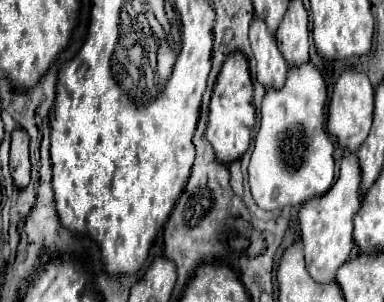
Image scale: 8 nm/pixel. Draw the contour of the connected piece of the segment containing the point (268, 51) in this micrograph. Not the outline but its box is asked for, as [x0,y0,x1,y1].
[250,17,288,87]

